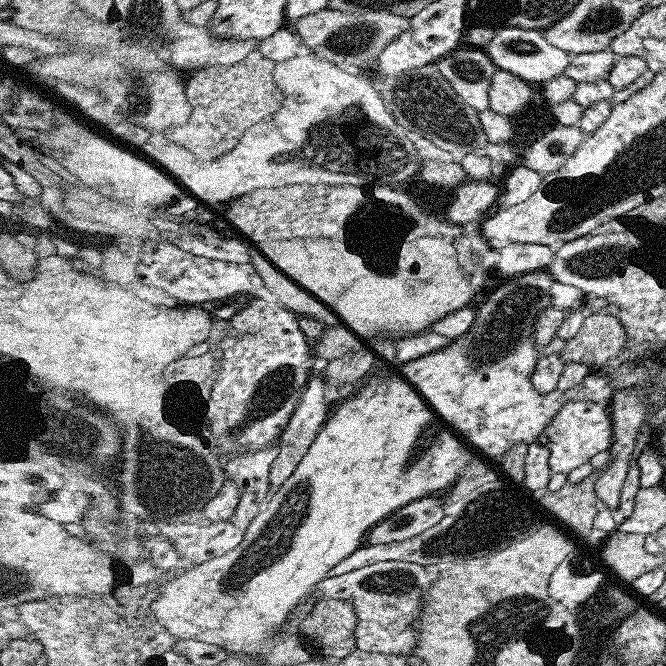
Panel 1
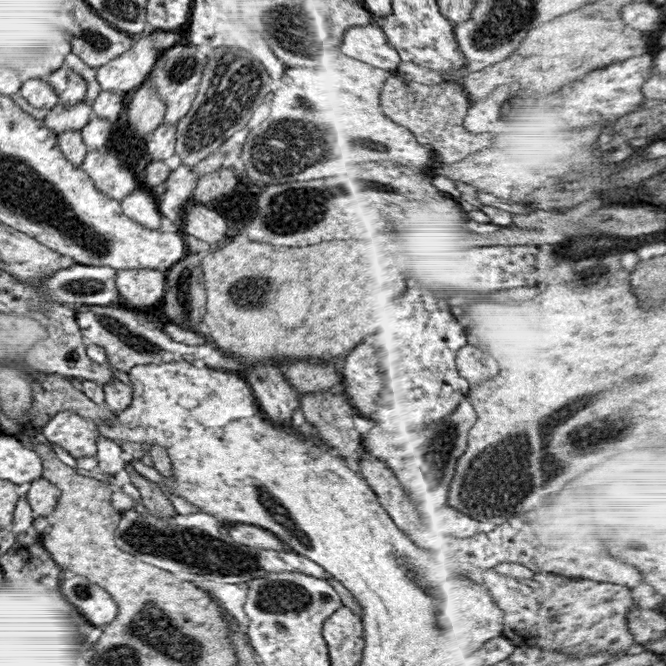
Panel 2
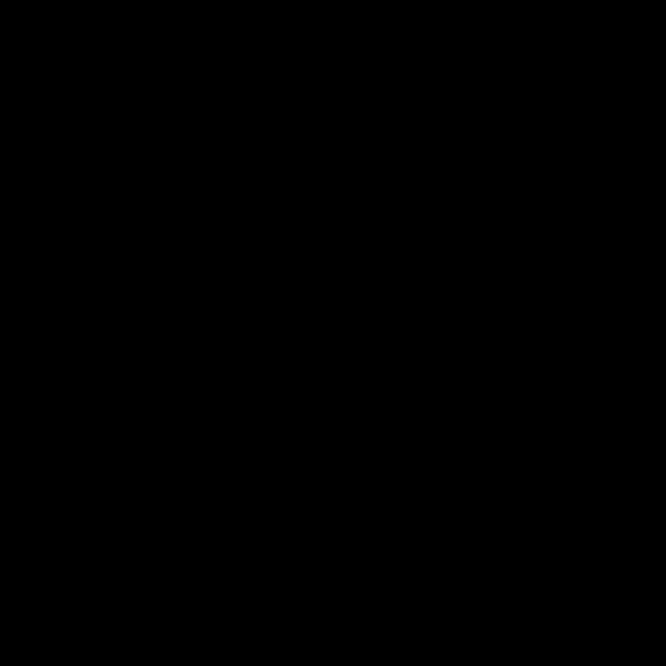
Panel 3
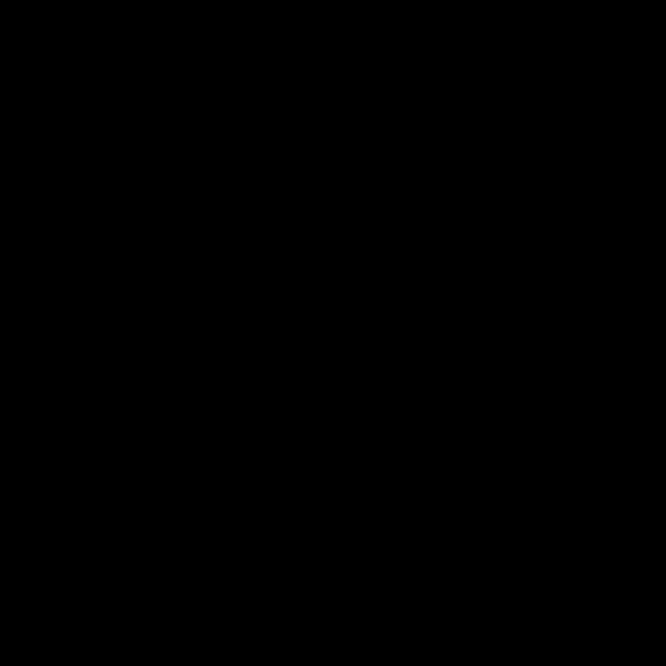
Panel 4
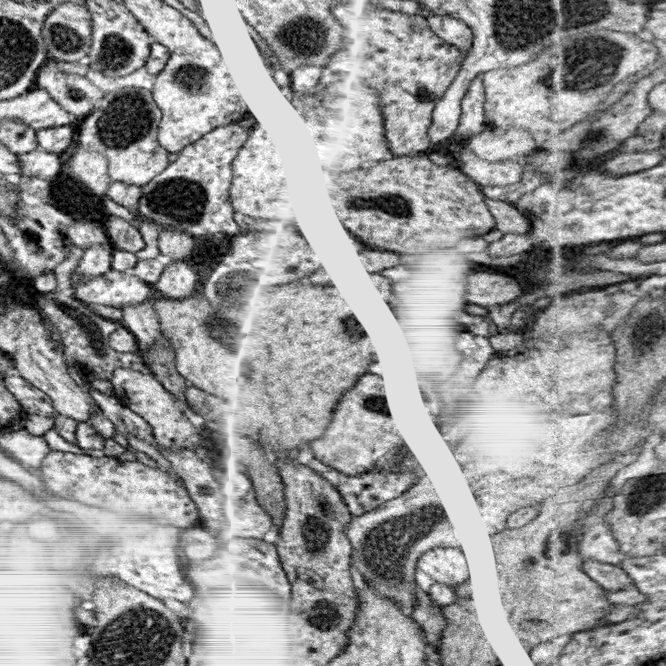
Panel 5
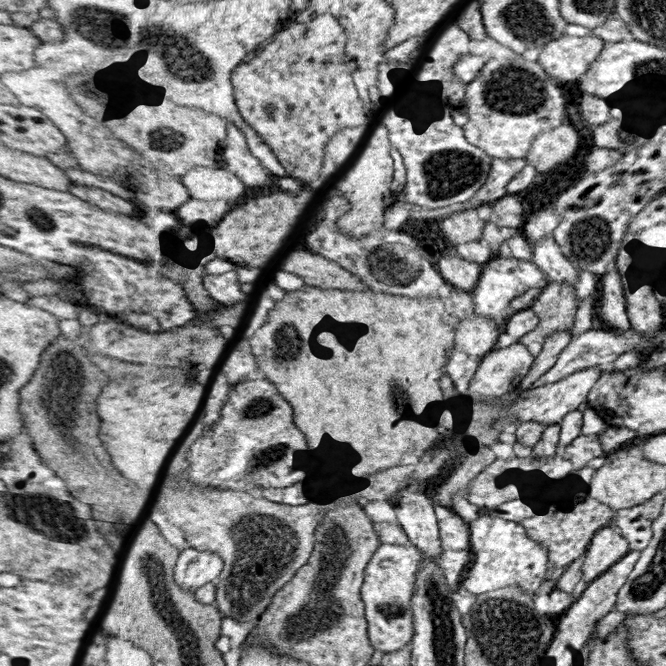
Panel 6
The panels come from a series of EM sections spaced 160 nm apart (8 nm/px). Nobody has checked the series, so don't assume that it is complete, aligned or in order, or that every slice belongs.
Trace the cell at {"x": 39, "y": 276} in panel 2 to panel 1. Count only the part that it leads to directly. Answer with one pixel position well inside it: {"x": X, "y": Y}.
{"x": 663, "y": 207}

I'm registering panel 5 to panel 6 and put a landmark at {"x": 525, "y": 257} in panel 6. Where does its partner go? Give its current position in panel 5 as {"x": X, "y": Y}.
{"x": 105, "y": 283}

